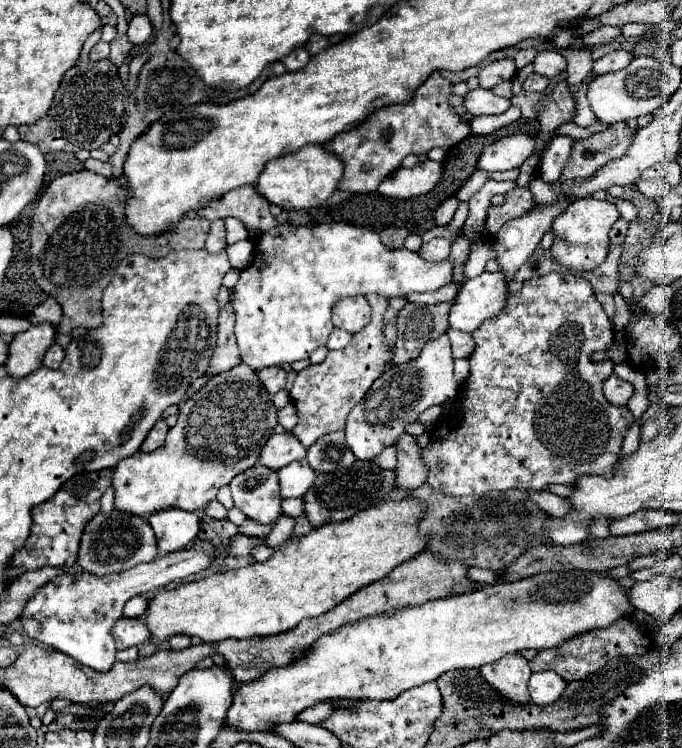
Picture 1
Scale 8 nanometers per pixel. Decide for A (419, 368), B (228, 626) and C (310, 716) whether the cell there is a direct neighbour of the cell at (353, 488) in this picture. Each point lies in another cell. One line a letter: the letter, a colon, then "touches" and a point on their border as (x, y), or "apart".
A: touches (364, 459)
B: touches (352, 516)
C: apart

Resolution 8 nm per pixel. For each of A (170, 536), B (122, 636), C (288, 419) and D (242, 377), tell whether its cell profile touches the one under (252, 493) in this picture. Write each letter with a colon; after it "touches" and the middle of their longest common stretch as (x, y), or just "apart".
A: apart
B: apart
C: apart
D: touches (242, 472)

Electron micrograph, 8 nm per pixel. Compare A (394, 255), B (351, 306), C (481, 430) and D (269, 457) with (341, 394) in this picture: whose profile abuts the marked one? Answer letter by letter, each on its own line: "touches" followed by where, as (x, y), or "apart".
A: touches (378, 296)
B: touches (369, 319)
C: apart
D: touches (299, 440)

